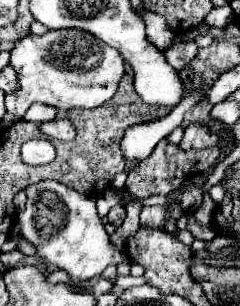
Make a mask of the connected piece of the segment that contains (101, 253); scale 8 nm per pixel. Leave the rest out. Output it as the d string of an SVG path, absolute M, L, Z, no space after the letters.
M55 180L31 184L25 192L27 206L19 212L19 234L35 246L37 258L41 258L49 268L65 270L71 280L91 280L101 276L109 264L121 264L127 260L125 248L111 244L109 234L97 216L95 198Z

